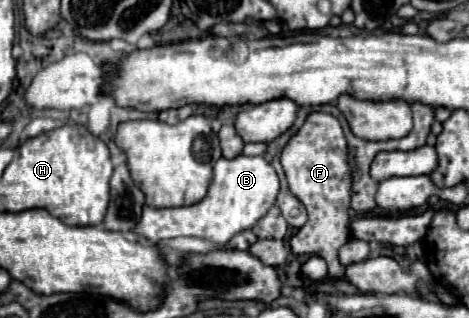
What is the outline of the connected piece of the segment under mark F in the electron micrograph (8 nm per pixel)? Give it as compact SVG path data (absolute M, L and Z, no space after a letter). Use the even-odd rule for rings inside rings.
M314 112L304 126L286 144L280 156L290 192L300 198L308 210L308 224L290 238L294 254L316 254L326 260L328 276L344 278L344 266L338 260L338 250L350 240L350 188L352 168L348 162L348 142L340 122L332 114Z

